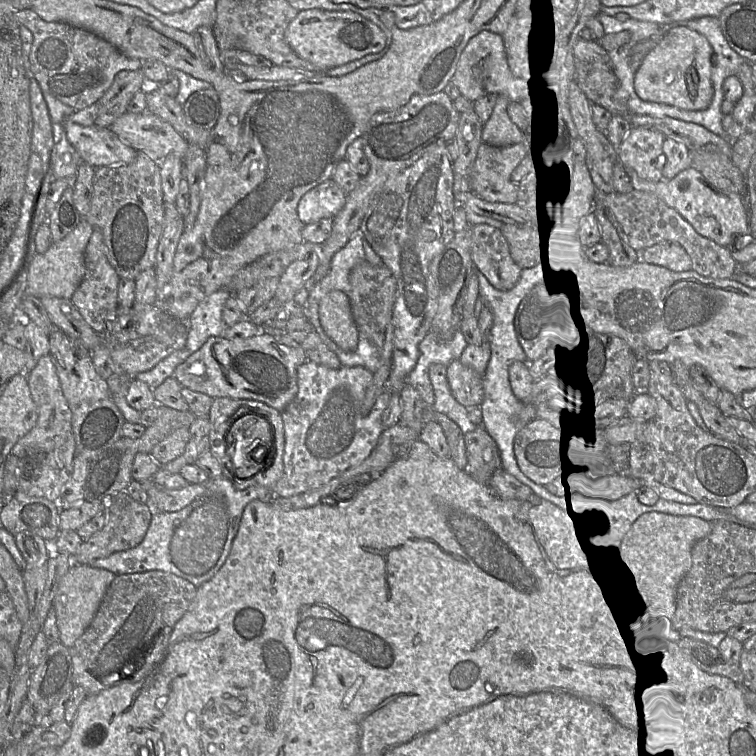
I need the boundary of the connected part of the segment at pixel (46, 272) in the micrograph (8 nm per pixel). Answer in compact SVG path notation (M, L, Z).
M82 219L66 237L60 241L52 242L45 253L37 253L27 266L28 280L25 295L38 299L44 296L71 299L85 275L85 250L93 230L92 225Z

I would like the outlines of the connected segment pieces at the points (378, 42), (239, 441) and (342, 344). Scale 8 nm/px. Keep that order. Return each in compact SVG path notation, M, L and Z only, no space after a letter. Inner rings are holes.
M313 8L299 11L285 31L285 40L299 57L327 71L382 51L386 35L378 26L356 12Z
M247 414L233 423L227 434L227 442L234 472L238 478L250 478L268 466L272 459L272 430L271 424L256 414Z
M337 290L328 292L319 302L318 315L325 335L337 346L345 351L356 348L359 333L346 294Z

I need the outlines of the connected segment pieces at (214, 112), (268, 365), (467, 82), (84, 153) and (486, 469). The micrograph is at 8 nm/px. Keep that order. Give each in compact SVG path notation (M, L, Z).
M212 87L196 91L188 97L182 108L192 126L212 130L219 118L219 96Z
M260 332L243 340L210 337L199 350L175 368L172 377L182 387L212 398L256 400L282 413L297 394L297 370L307 360L303 349L281 344L270 334Z
M481 31L467 42L449 82L459 90L460 96L471 102L488 94L505 96L510 101L528 94L525 84L511 78L506 71L502 36L490 31Z
M66 120L62 128L82 163L95 168L129 164L137 155L134 148L122 142L109 128L95 124L82 126L70 120Z
M482 425L464 434L467 454L467 471L482 484L487 484L492 474L501 466L496 442Z

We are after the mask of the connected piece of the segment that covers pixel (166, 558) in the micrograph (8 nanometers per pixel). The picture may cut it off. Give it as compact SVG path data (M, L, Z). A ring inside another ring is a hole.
M226 476L209 478L205 492L176 512L155 511L143 541L136 547L93 560L88 565L106 569L115 575L158 570L172 573L197 588L214 577L225 563L239 530L246 505L253 500L272 503L275 495L264 486L238 490Z

